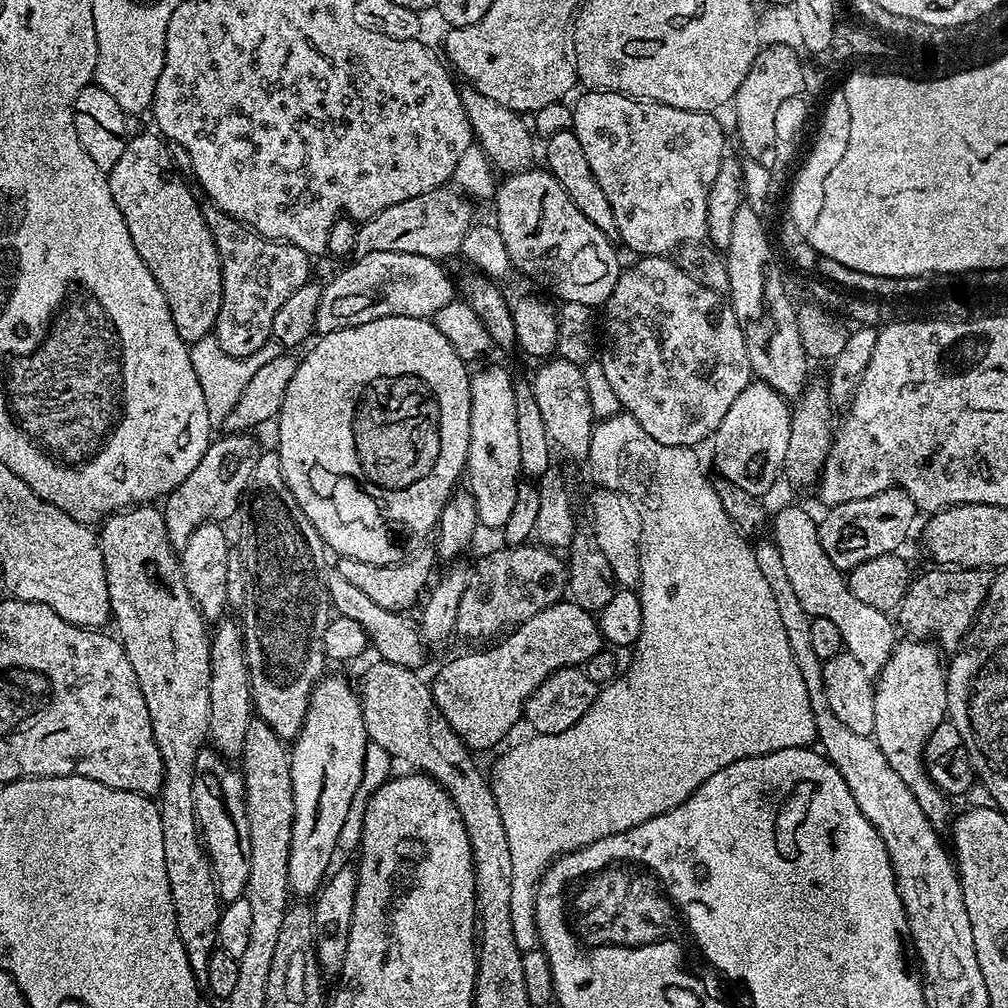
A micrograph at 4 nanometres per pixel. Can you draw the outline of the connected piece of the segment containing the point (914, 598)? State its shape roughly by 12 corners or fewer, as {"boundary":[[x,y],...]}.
{"boundary":[[928,567],[894,616],[917,641],[960,647],[987,568]]}

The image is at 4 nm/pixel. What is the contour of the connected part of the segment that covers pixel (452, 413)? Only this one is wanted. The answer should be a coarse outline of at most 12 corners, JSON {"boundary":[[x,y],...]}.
{"boundary":[[428,318],[320,336],[282,478],[337,557],[395,564],[468,463],[469,365]]}

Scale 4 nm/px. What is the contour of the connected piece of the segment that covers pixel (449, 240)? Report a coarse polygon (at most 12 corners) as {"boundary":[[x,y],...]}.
{"boundary":[[452,186],[386,206],[356,230],[356,256],[447,261],[474,223]]}

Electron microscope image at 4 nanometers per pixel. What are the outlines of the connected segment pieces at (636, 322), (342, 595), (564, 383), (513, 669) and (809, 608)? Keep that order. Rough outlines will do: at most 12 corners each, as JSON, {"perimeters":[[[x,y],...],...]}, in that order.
{"perimeters":[[[668,256],[621,271],[598,361],[691,448],[753,383],[738,318]],[[332,574],[331,607],[371,637],[379,659],[420,668],[413,617],[387,612]],[[552,359],[532,377],[549,439],[580,464],[594,417],[583,369]],[[569,600],[444,663],[433,700],[470,750],[502,741],[534,689],[604,639]],[[780,508],[770,539],[802,610],[830,618],[875,677],[893,617],[850,594],[806,509]]]}

